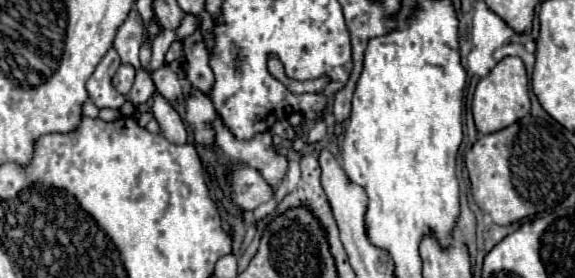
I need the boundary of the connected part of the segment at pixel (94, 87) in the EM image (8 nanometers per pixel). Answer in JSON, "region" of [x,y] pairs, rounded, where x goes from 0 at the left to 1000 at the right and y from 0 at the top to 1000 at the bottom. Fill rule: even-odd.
{"region":[[[193,173],[186,187],[186,201],[176,216],[176,230],[165,245],[162,273],[155,281],[151,295],[151,331],[155,331],[155,353],[169,374],[169,388],[200,388],[207,396],[217,367],[217,345],[207,338],[200,317],[197,317],[197,266],[203,259],[210,216],[200,187],[200,173]]]}

